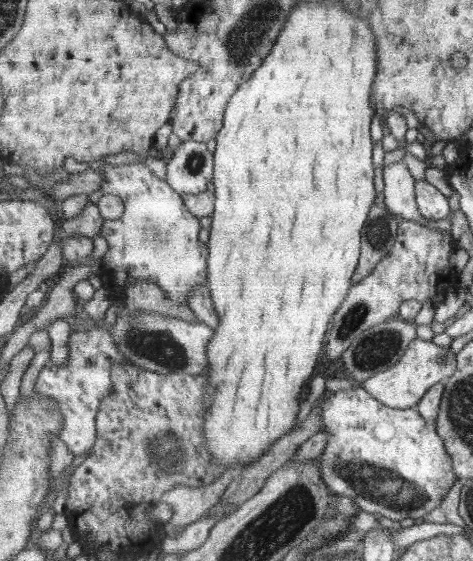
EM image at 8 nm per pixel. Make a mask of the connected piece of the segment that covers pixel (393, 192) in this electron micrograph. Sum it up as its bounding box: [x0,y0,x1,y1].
[383,160,450,231]

